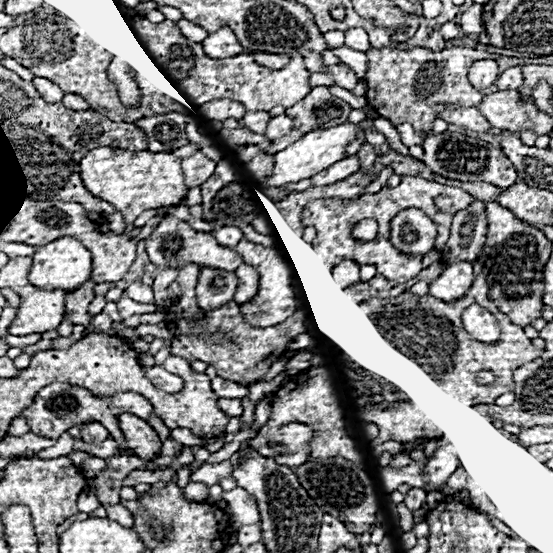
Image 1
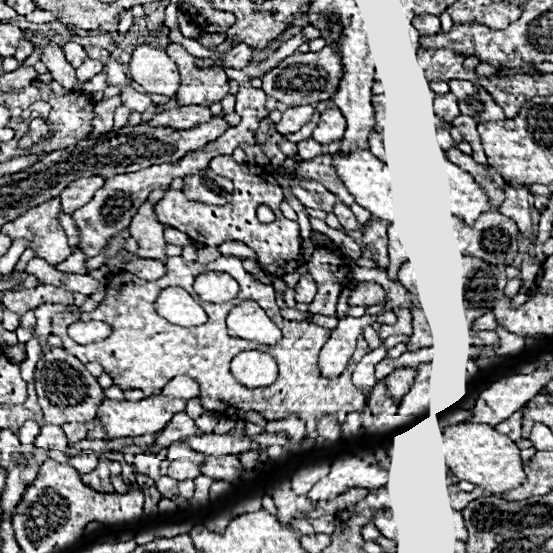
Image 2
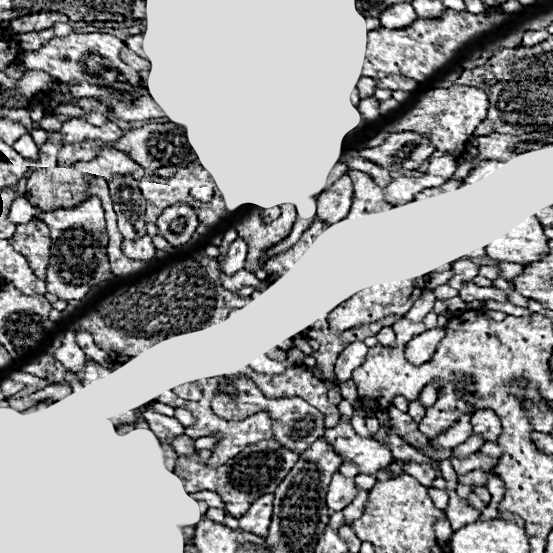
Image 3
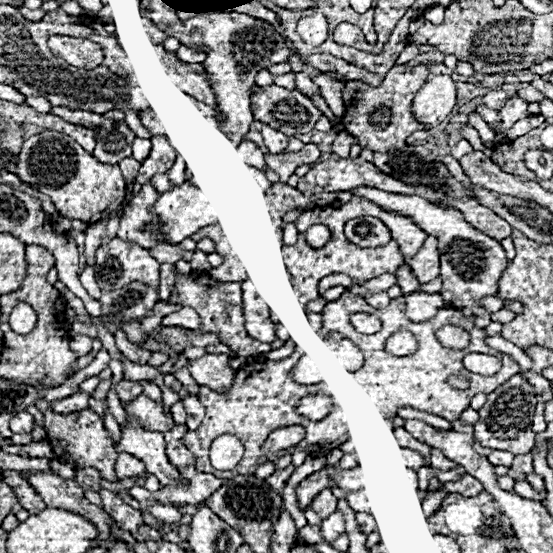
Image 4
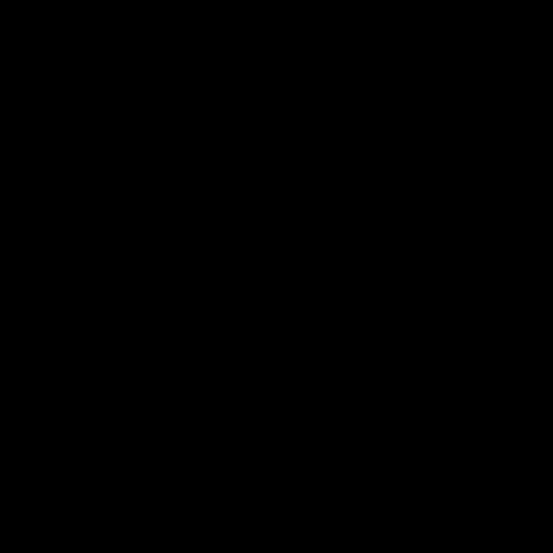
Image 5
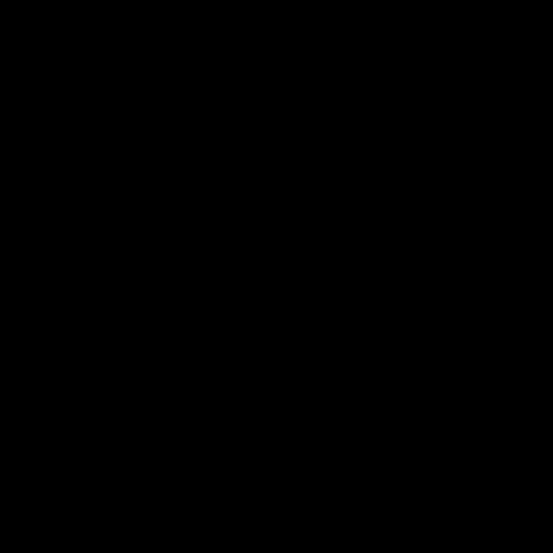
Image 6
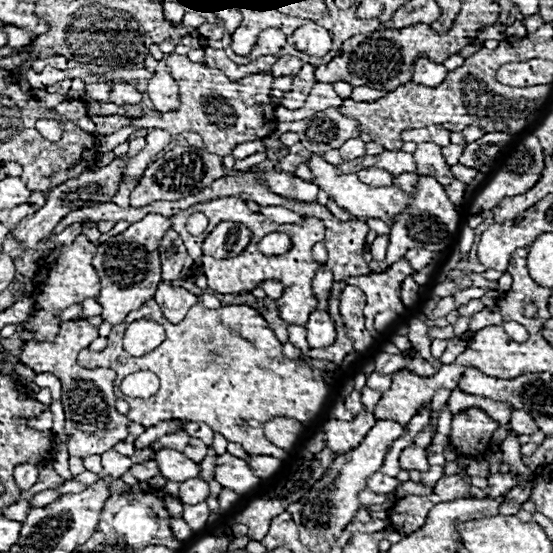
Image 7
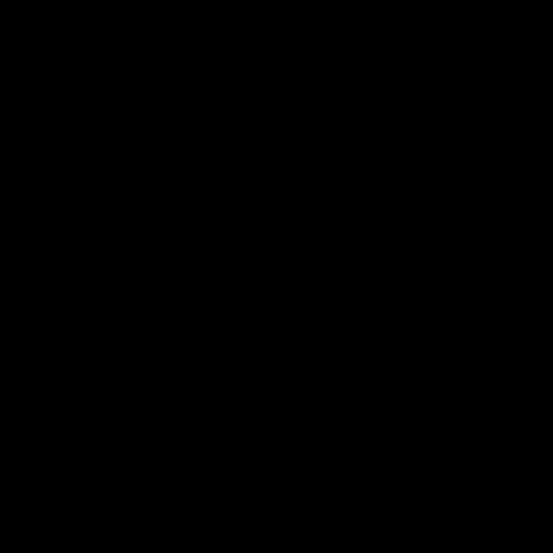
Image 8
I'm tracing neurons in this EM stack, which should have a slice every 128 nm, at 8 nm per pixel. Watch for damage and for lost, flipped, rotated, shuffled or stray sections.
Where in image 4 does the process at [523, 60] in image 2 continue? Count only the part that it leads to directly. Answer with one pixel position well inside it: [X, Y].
[4, 44]

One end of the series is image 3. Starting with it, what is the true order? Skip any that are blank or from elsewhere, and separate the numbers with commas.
3, 1, 7, 4, 2

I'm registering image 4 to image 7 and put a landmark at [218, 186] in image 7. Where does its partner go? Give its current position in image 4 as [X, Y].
[385, 184]

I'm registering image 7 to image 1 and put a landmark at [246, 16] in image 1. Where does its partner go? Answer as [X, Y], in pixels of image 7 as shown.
[405, 44]

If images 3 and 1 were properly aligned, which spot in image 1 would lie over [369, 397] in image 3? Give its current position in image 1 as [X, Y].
[214, 426]

